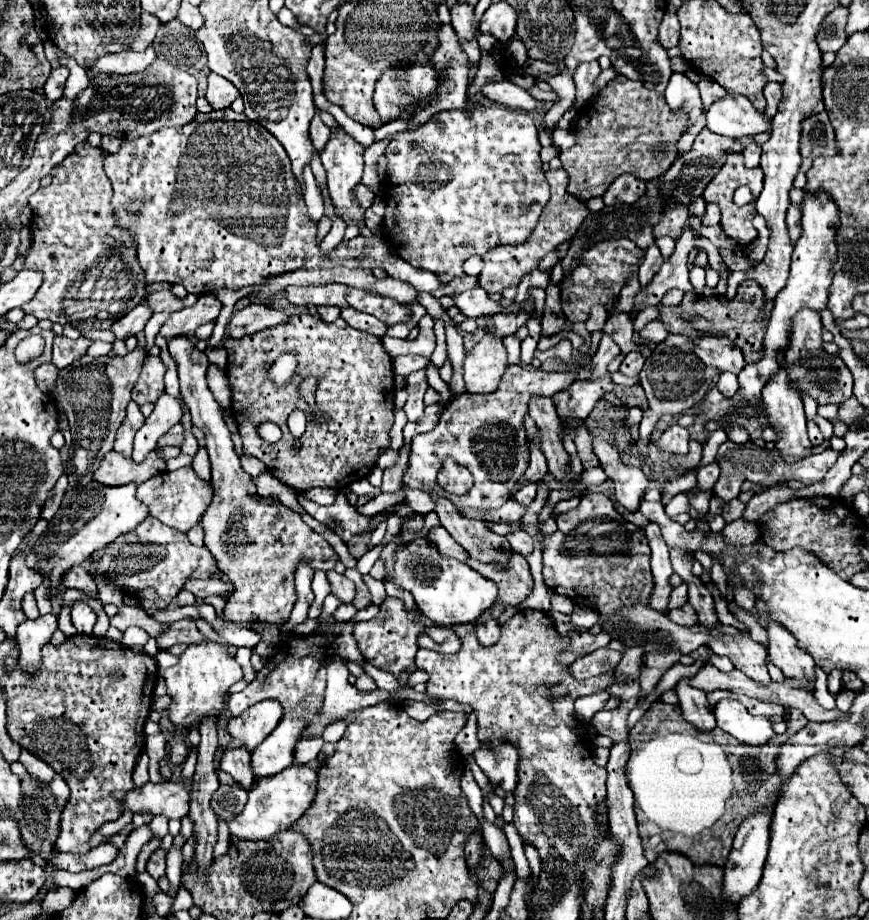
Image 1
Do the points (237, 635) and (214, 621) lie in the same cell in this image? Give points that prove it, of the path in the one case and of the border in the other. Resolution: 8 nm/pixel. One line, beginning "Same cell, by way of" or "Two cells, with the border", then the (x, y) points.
Same cell, by way of (226, 632)

